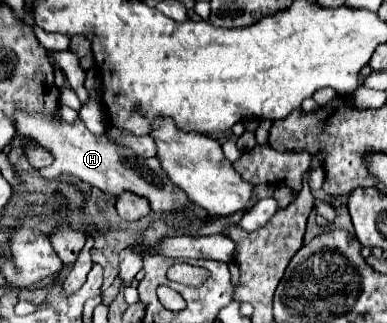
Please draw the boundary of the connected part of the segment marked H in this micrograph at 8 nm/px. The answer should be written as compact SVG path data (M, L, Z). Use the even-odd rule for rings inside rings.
M19 113L17 131L27 137L33 137L37 143L47 147L55 155L55 163L51 167L39 171L41 177L47 181L53 181L55 177L69 173L111 195L119 195L123 191L133 191L133 193L147 197L151 203L151 209L159 215L171 213L177 207L183 207L183 203L187 203L187 195L179 187L171 185L171 181L163 173L157 159L141 159L141 157L133 155L129 149L123 149L123 147L119 149L117 145L111 145L107 141L107 135L97 139L95 135L91 135L87 131L83 121L79 121L79 119L73 125L69 125L65 121L59 121L59 123L49 121L45 115L39 115L39 113L37 115Z

